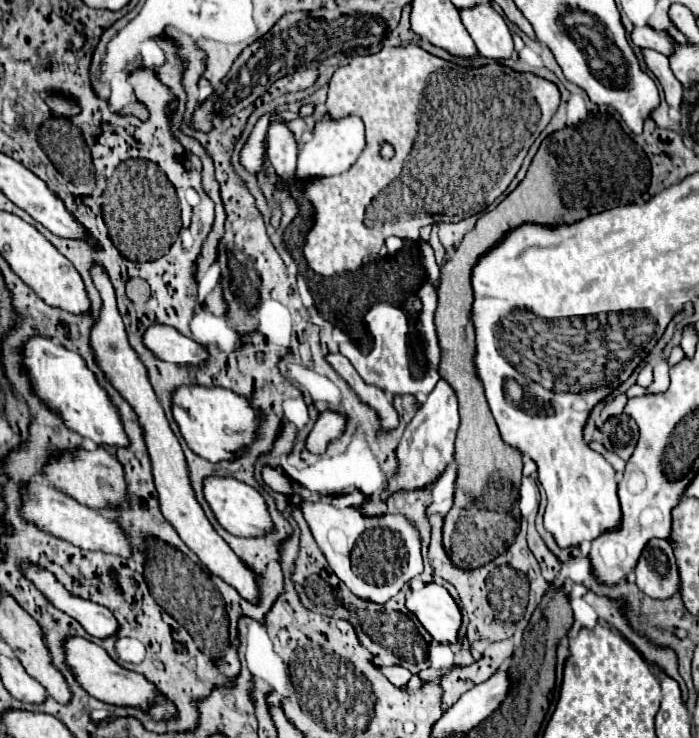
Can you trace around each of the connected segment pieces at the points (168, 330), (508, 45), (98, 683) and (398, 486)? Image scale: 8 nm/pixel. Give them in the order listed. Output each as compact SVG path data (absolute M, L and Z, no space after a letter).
M150 325L142 335L142 343L162 361L200 365L206 359L206 351L196 341L180 335L168 325Z
M490 3L474 5L472 9L460 9L458 13L480 55L490 59L506 59L512 55L514 43L508 25Z
M66 637L64 639L64 655L66 655L66 665L70 667L74 679L92 697L96 697L96 699L100 699L104 703L112 703L112 705L132 705L132 707L148 707L148 705L152 705L150 713L152 713L154 719L176 715L174 705L170 701L166 701L154 689L152 683L148 683L140 673L128 671L122 665L118 665L114 659L108 657L104 647L92 643L92 641L84 639L84 637Z
M438 381L436 389L428 395L424 405L416 411L414 419L406 427L400 445L396 449L398 457L398 471L394 477L388 481L388 487L382 493L382 501L388 501L394 493L400 491L416 491L426 487L428 483L434 483L446 467L452 463L454 455L454 439L456 439L456 429L458 429L458 405L456 405L456 395L452 387L446 381Z

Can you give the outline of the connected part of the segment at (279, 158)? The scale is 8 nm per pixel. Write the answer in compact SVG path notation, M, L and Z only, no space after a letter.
M282 121L268 125L268 159L282 181L288 181L296 173L298 141L294 133Z

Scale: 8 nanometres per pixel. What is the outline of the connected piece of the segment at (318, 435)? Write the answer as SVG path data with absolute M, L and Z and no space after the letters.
M332 409L322 411L318 415L318 419L314 421L314 427L304 441L306 449L314 455L322 455L332 441L336 441L344 435L346 423L348 423L348 417L344 413L338 413Z

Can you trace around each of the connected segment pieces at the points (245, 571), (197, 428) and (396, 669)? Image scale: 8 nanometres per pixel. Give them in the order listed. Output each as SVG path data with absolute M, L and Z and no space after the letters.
M92 263L90 265L90 277L92 277L94 287L98 289L98 293L102 297L100 315L98 315L96 323L92 325L92 331L90 331L90 349L94 353L94 359L96 359L98 367L106 375L106 379L132 405L134 413L138 415L138 423L144 431L144 443L146 443L146 449L148 449L148 457L152 461L152 477L154 477L158 503L160 503L160 511L162 511L164 519L176 529L180 539L190 547L190 551L194 551L198 555L200 563L210 573L222 577L226 583L236 587L238 593L244 599L256 603L258 589L256 589L254 573L234 555L234 551L228 547L228 543L214 531L214 527L208 523L200 503L194 499L194 491L192 491L190 481L188 481L186 459L184 459L182 447L180 447L176 435L172 433L172 429L170 429L170 425L164 417L164 411L162 411L162 407L160 407L160 403L158 403L158 399L152 391L152 385L150 385L148 375L146 375L146 367L142 365L138 355L128 345L124 323L122 323L122 317L116 309L114 287L110 283L110 277L108 277L106 269L100 263Z
M180 385L172 391L172 415L180 427L180 433L188 447L212 461L234 459L254 439L256 413L248 401L228 389L202 387L202 385Z
M392 665L392 667L378 667L380 669L380 673L384 673L386 675L386 679L392 683L392 685L396 685L396 687L402 687L402 685L406 685L406 681L410 679L410 671L408 669L404 669L404 667L400 667L400 665Z

